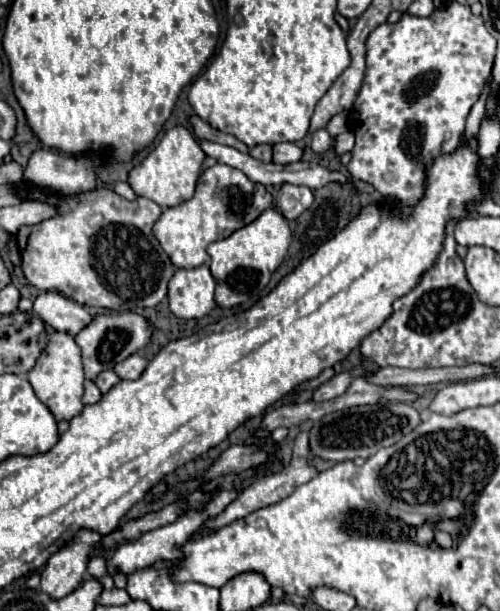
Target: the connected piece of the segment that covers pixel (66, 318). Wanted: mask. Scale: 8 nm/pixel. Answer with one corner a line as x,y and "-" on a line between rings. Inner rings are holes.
43,292
33,300
33,312
55,330
67,330
73,336
91,322
91,314
77,302
59,292

